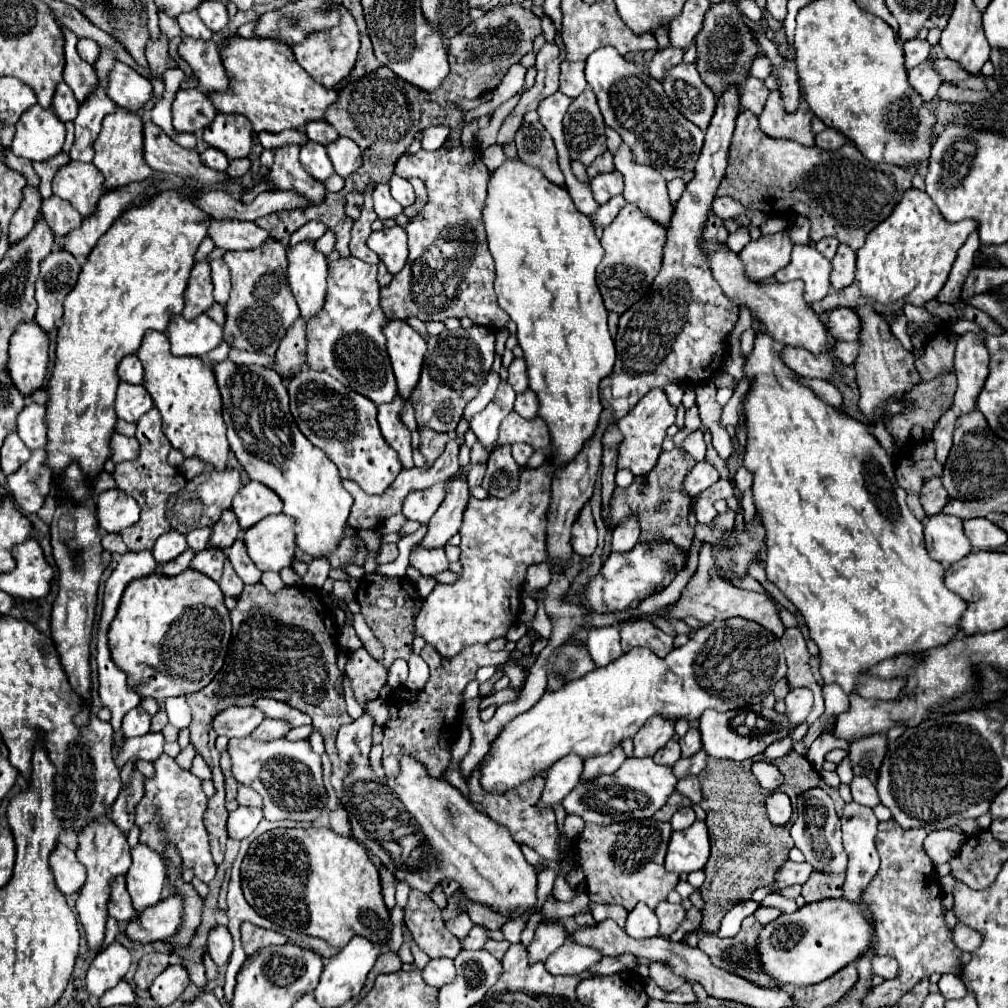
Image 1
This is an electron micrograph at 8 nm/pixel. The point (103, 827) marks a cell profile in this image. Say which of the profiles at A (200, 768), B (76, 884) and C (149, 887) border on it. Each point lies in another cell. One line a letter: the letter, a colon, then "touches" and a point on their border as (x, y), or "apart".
A: apart
B: touches (85, 870)
C: touches (130, 862)

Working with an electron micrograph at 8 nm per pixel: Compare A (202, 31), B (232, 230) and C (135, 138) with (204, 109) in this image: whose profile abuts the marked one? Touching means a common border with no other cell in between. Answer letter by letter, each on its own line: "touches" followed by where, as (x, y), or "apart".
A: apart
B: apart
C: apart

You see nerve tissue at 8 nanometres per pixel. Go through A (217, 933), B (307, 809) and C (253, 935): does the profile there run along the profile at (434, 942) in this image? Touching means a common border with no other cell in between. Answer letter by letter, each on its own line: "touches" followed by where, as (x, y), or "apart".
A: apart
B: apart
C: apart

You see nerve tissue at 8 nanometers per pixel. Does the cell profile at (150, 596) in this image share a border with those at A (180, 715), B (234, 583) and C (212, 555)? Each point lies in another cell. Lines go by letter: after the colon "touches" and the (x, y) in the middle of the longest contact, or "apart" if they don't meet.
A: touches (173, 696)
B: touches (220, 589)
C: touches (203, 574)

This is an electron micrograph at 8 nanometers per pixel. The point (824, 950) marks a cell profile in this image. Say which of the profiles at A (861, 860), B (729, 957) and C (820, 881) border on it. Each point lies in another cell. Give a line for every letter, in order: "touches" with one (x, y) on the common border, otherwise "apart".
A: touches (859, 908)
B: touches (758, 962)
C: touches (823, 899)

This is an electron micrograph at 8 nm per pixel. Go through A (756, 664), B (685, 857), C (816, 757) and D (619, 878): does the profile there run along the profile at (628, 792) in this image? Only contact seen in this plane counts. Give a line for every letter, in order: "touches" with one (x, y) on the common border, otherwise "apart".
A: touches (569, 791)
B: apart
C: apart
D: touches (619, 821)

